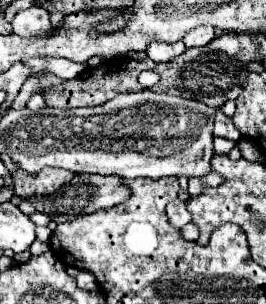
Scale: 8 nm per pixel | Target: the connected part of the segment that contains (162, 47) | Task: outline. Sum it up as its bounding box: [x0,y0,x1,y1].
[145,42,185,64]

